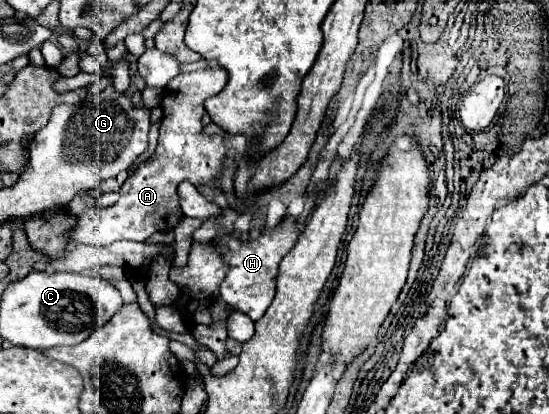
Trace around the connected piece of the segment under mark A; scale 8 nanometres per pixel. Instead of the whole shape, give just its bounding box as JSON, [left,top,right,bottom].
[72,65,228,245]

